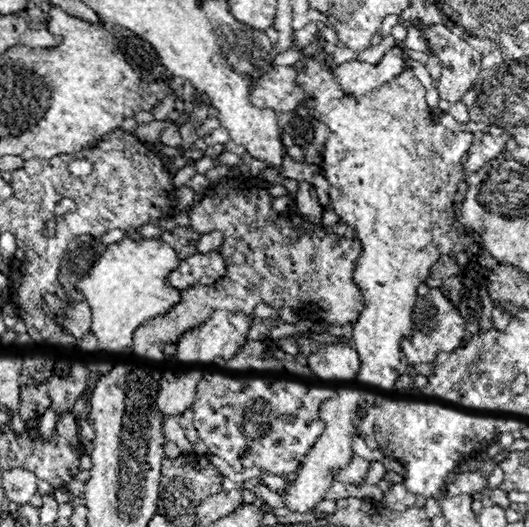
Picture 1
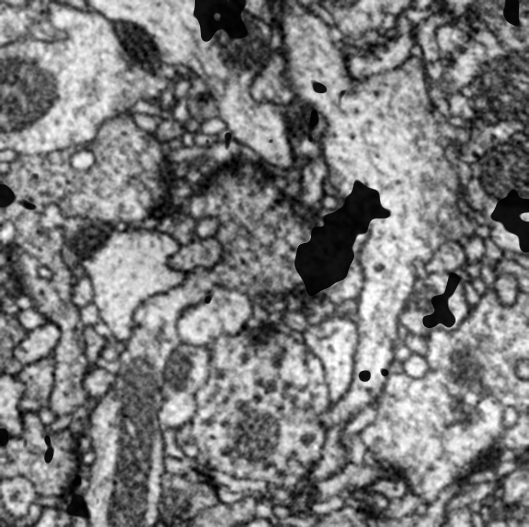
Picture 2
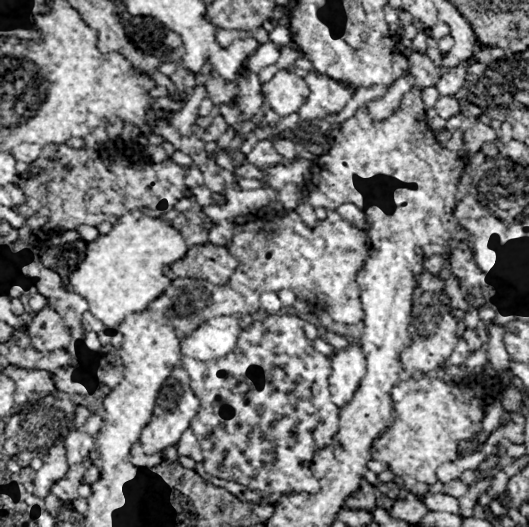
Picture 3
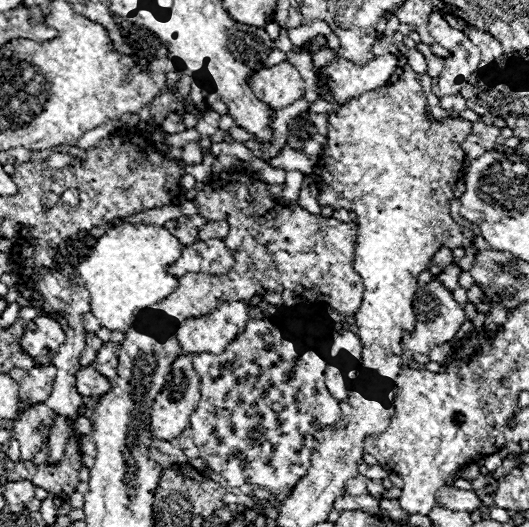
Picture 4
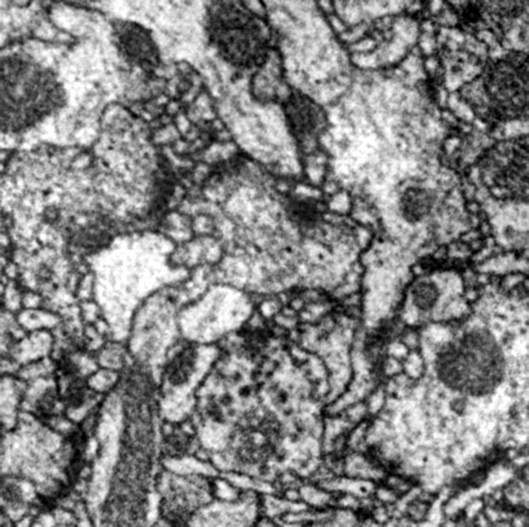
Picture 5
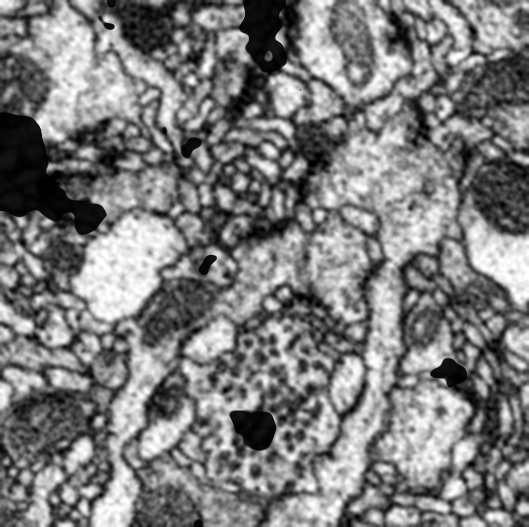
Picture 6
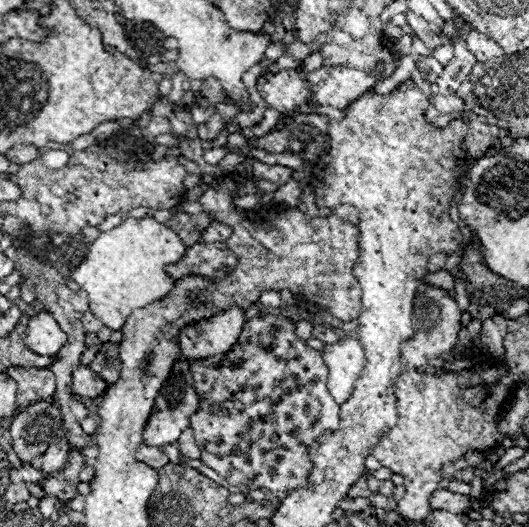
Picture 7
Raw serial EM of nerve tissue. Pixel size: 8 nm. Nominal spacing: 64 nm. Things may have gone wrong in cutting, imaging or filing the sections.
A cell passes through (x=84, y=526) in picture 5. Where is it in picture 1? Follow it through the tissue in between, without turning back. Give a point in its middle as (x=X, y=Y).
(x=78, y=521)

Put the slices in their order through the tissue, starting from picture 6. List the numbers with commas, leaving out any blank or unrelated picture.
6, 3, 7, 4, 1, 2, 5

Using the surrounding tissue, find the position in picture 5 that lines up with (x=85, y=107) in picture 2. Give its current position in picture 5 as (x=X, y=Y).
(x=85, y=107)

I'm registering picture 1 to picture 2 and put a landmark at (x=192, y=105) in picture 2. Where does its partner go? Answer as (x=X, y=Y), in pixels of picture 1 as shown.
(x=191, y=115)

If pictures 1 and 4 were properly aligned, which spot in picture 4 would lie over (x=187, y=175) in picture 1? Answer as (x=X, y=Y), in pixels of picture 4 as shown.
(x=188, y=164)

